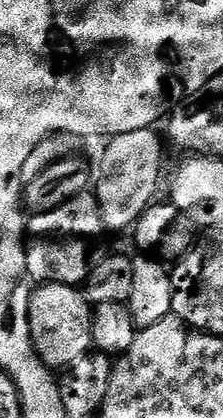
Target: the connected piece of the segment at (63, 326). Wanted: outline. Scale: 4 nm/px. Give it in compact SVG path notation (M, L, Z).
M53 282L37 285L33 289L30 300L30 336L36 355L44 361L45 366L63 368L90 353L93 349L93 309L83 289Z

